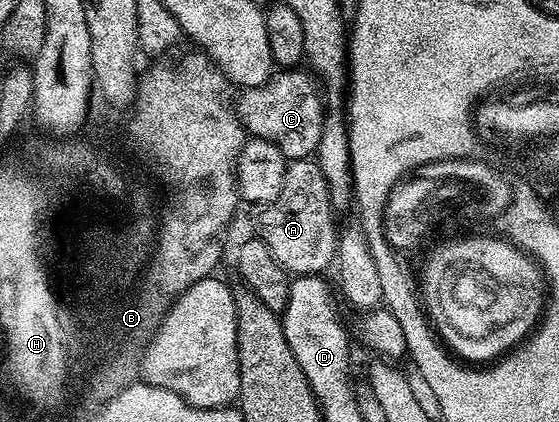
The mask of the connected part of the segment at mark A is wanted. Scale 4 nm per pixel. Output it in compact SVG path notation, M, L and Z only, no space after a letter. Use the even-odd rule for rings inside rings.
M310 158L296 159L288 162L287 172L283 178L283 191L275 198L275 202L266 204L259 215L258 238L267 244L269 253L283 266L288 276L319 275L335 261L335 250L339 244L339 232L337 222L331 214L331 194L327 188L325 177L319 171L319 164Z

